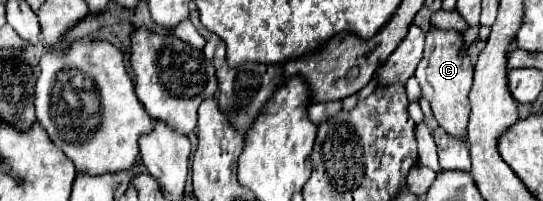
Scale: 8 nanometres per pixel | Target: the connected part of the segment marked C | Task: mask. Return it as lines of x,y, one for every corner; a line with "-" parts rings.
429,30
425,52
415,70
415,78
421,86
423,98
429,100
439,126
453,138
465,138
471,114
469,90
473,84
473,64
469,54
463,50
461,34
453,30

